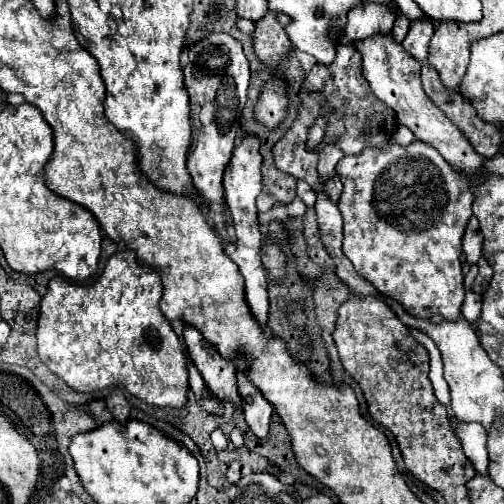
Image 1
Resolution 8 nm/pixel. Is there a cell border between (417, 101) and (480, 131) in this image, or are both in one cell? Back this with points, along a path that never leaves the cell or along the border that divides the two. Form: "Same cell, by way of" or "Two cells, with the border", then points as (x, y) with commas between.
Two cells, with the border (421, 82), (422, 89), (432, 100), (432, 103), (450, 119), (455, 128), (460, 129), (474, 150)

